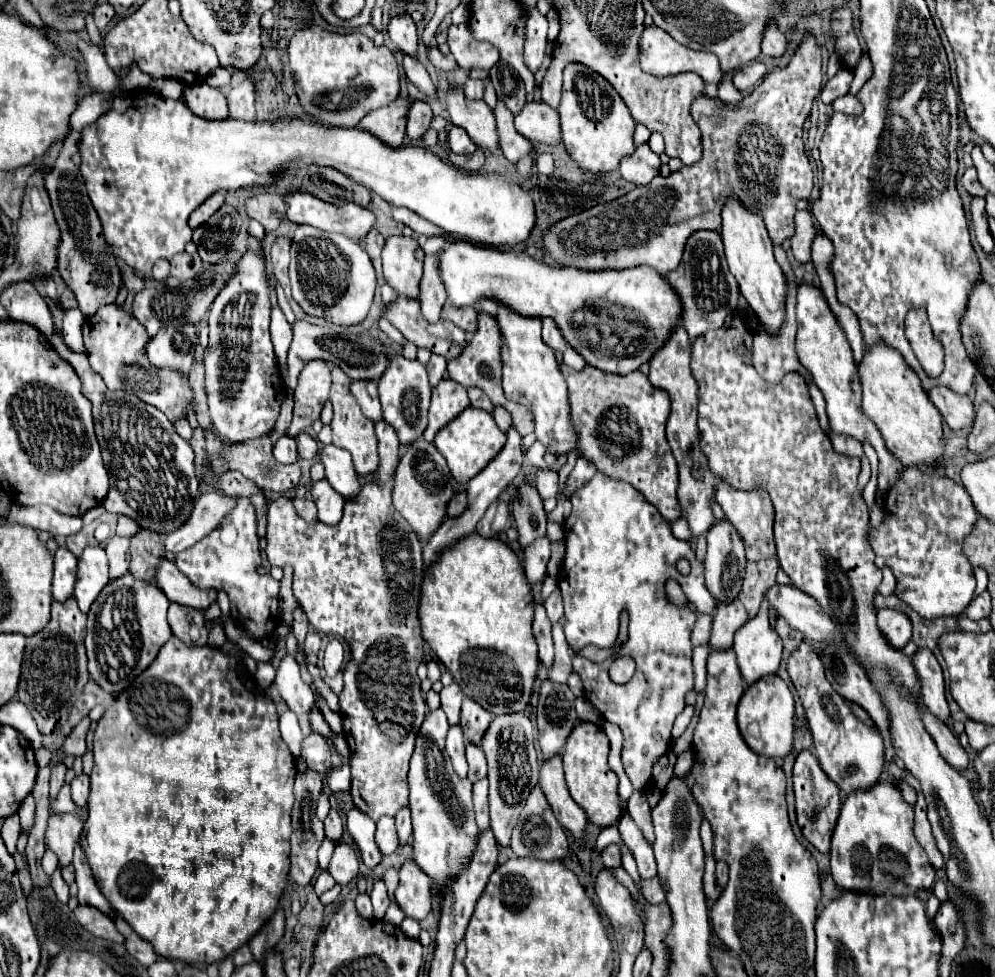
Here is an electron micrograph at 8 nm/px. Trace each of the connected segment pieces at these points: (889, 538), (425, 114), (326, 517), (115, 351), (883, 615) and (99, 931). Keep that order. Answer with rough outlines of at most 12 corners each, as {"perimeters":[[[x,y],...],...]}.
{"perimeters":[[[905,469],[871,547],[923,619],[975,595],[979,515],[949,477]],[[415,101],[407,115],[407,137],[419,141],[433,119],[431,107]],[[327,479],[313,483],[319,521],[337,525],[343,517],[343,499]],[[123,307],[83,323],[91,367],[169,421],[197,407],[189,379],[151,365]],[[877,609],[877,627],[893,649],[911,639],[901,611]],[[79,905],[75,917],[95,937],[123,943],[107,915]]]}

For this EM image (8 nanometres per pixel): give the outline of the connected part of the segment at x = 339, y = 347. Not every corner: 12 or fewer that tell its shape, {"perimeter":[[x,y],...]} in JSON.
{"perimeter":[[297,321],[287,387],[309,361],[379,381],[389,345],[371,333]]}

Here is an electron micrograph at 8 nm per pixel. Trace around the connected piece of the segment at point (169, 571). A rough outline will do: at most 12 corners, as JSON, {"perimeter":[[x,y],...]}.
{"perimeter":[[161,559],[157,587],[173,603],[207,611],[211,591],[193,583],[175,563]]}

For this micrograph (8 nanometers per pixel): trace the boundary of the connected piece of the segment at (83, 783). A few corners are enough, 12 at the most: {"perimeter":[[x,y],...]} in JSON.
{"perimeter":[[85,773],[71,781],[71,797],[77,807],[87,807],[89,777]]}

